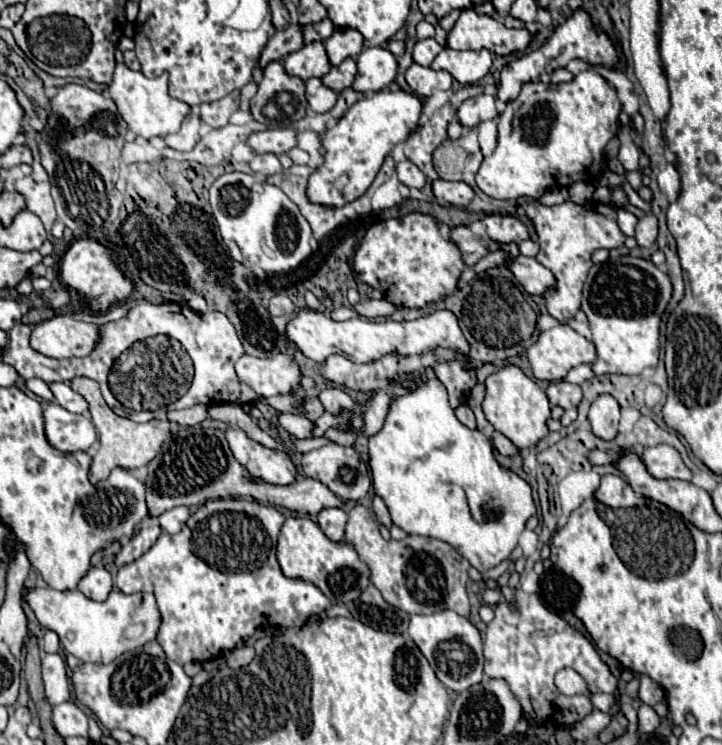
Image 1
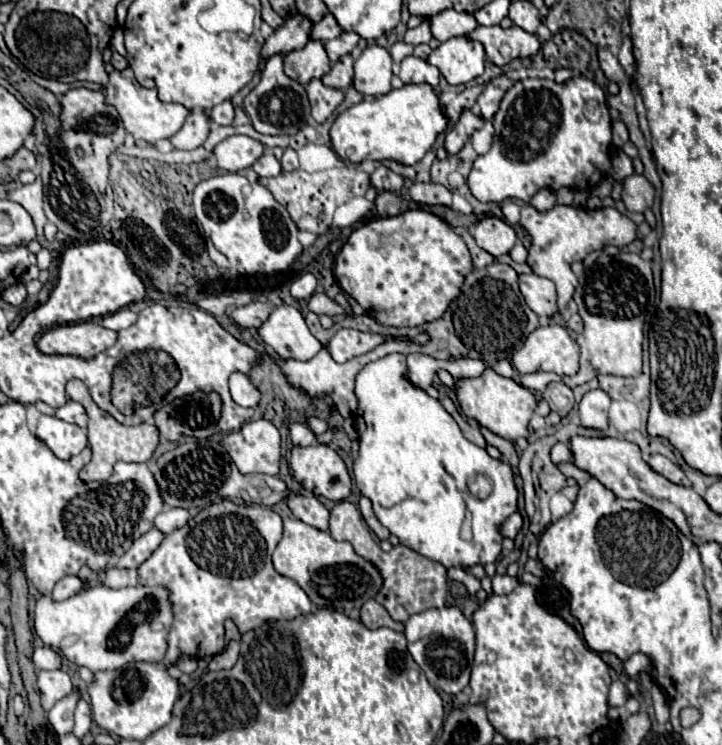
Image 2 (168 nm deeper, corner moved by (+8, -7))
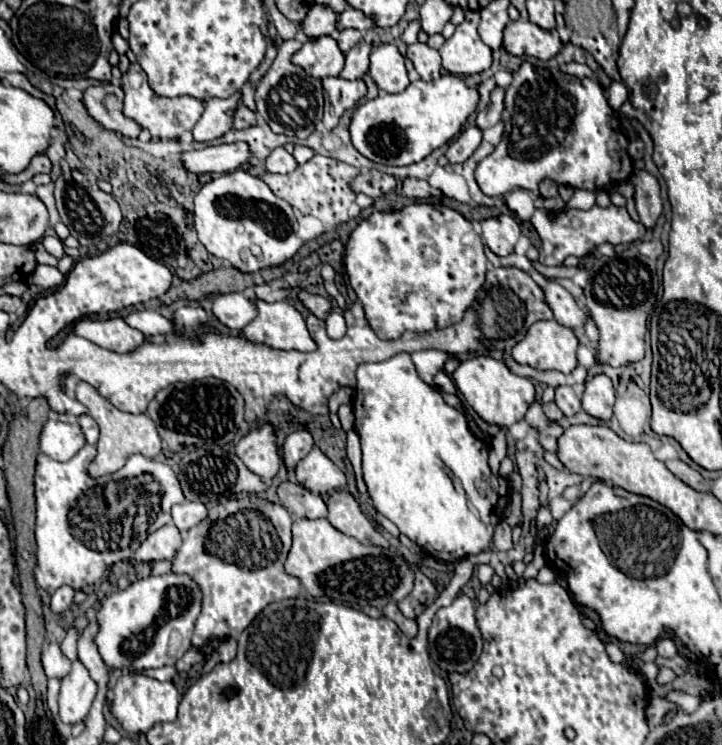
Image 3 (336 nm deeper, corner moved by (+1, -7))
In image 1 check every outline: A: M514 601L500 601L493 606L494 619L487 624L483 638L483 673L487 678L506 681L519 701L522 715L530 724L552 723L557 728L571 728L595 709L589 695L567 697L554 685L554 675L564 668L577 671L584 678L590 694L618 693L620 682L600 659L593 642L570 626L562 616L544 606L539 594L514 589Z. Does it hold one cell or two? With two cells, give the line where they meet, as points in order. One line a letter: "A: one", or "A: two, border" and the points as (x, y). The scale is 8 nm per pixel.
A: one

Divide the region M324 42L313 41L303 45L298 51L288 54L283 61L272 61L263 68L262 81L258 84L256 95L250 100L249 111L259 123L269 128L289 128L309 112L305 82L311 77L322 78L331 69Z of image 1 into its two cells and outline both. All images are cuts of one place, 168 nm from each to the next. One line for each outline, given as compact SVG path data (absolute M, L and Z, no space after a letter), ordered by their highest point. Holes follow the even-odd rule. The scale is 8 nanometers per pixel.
M321 41L304 44L298 51L288 54L282 62L288 74L300 77L304 82L311 77L322 78L333 66Z
M282 61L268 63L263 71L264 78L258 84L256 95L250 100L249 111L256 121L269 128L289 128L309 112L305 82L300 77L288 74Z

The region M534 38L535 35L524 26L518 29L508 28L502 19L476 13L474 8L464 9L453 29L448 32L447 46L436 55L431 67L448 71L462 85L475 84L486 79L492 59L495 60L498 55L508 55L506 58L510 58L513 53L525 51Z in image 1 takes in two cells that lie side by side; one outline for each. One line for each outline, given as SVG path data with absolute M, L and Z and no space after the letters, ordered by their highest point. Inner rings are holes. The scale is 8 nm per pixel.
M471 8L461 10L459 19L448 32L447 46L456 50L488 49L496 58L498 55L508 55L506 58L510 58L513 53L525 51L534 38L535 35L524 26L518 29L508 28L502 19L476 13L474 8Z
M445 46L436 55L431 67L435 70L448 71L453 79L462 85L468 85L486 79L492 59L495 60L495 57L488 49L456 50Z

